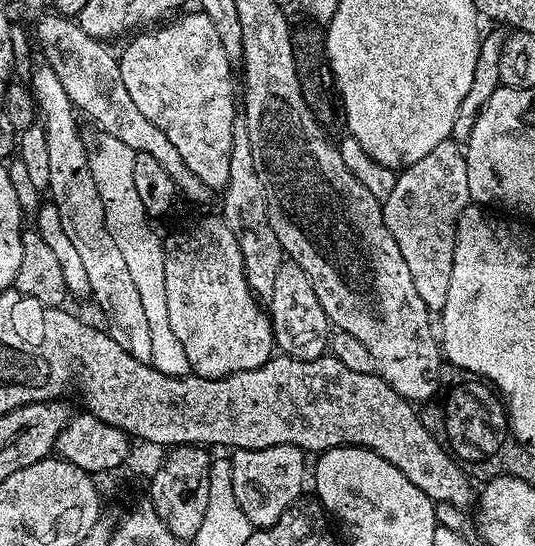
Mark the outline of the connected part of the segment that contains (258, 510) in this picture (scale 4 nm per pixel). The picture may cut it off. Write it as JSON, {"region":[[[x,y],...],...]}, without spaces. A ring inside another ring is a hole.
{"region":[[[273,445],[265,449],[239,449],[230,456],[233,469],[233,497],[252,528],[273,525],[304,494],[304,452],[293,445]]]}

